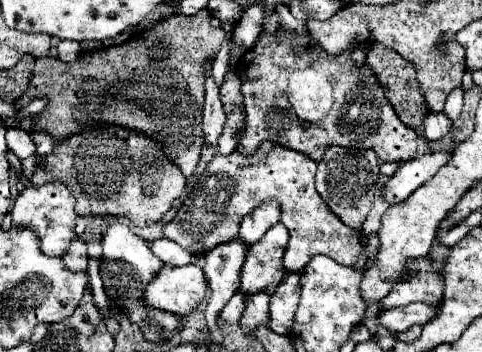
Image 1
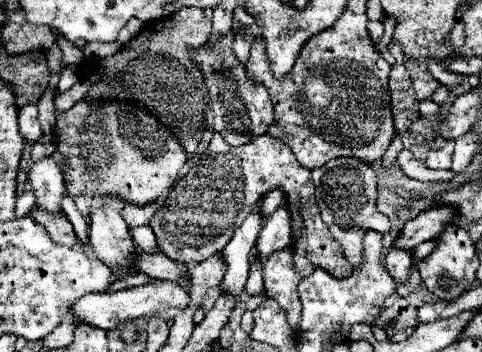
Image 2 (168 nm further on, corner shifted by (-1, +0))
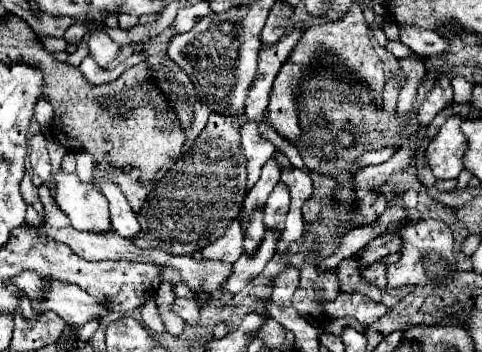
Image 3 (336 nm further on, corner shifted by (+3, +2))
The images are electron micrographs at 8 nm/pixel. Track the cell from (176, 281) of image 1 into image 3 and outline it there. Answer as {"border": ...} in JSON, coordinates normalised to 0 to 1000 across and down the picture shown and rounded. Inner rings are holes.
{"border":[[[46,773],[46,778],[33,778],[29,790],[21,790],[21,801],[29,801],[29,813],[37,813],[37,824],[46,824],[54,835],[54,847],[62,847],[71,881],[83,892],[83,886],[116,886],[137,920],[149,920],[149,926],[174,926],[187,903],[212,903],[216,892],[224,892],[224,869],[195,852],[187,835],[178,835],[166,813],[154,813],[154,807],[133,807],[133,801],[112,801],[108,790],[95,795],[95,790],[79,790],[79,778],[71,773]]]}

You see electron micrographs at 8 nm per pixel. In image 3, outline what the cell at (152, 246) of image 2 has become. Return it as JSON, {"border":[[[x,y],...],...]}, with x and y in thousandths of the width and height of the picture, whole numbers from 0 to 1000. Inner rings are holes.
{"border":[[[199,511],[199,523],[207,528],[207,545],[220,557],[224,580],[228,580],[232,653],[245,670],[278,676],[290,659],[290,636],[282,625],[282,608],[270,597],[270,580],[266,580],[261,557],[253,551],[249,528],[228,511]]]}

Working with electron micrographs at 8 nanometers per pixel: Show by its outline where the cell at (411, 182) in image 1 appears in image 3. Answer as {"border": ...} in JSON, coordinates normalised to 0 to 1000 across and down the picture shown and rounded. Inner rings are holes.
{"border":[[[934,330],[925,352],[913,364],[905,392],[884,420],[888,472],[905,506],[950,506],[963,483],[963,432],[967,432],[967,386],[954,375],[954,352],[963,330]]]}

